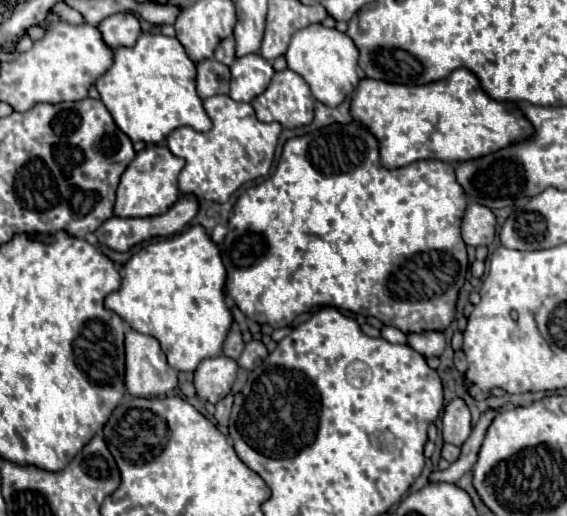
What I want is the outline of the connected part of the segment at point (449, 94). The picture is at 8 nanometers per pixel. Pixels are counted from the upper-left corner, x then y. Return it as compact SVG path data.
M457 68L445 80L431 82L425 86L403 86L403 84L389 84L379 80L361 80L355 98L351 102L351 114L363 126L367 126L375 138L379 140L381 148L381 162L387 168L401 168L415 160L443 160L443 162L467 162L473 158L487 156L509 144L523 142L533 136L533 126L519 110L515 102L499 102L493 100L479 84L479 78L467 70Z

